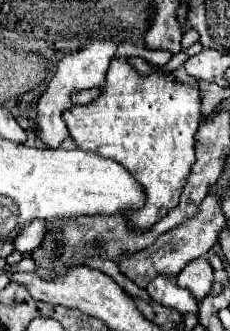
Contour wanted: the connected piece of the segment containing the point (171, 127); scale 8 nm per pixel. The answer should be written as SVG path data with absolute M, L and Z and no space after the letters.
M112 59L102 95L90 105L72 107L62 115L62 119L70 131L70 137L76 141L76 147L120 163L142 185L146 203L140 209L124 211L124 217L128 219L128 229L146 231L150 225L166 217L168 211L180 203L180 193L186 185L186 177L190 175L190 169L196 161L194 137L200 127L200 95L196 81L178 83L174 77L160 71L152 75L140 75L126 59Z

